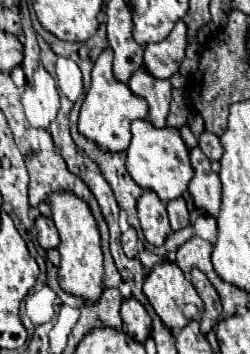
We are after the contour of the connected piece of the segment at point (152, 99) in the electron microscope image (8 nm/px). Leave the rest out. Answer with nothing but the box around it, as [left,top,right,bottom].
[129,67,171,127]

